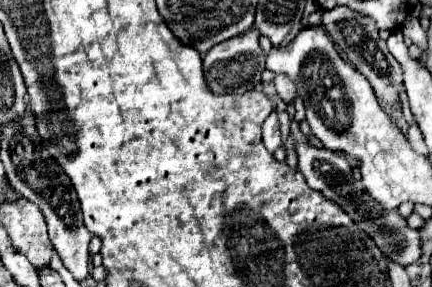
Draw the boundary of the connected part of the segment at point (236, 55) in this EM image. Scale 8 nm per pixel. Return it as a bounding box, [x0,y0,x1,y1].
[204,27,266,95]

